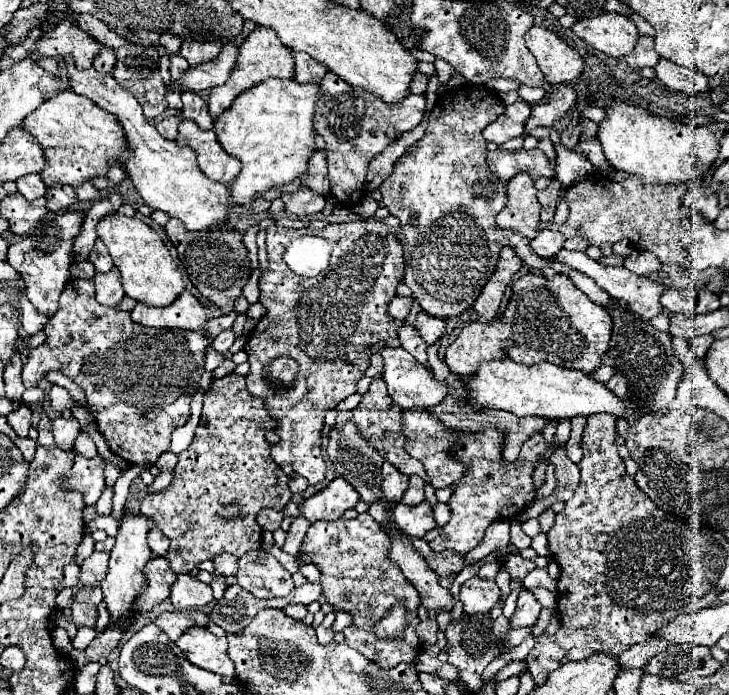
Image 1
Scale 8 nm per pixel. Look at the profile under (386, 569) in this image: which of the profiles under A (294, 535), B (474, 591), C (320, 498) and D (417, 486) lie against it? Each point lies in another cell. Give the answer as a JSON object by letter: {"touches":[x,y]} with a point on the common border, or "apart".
{"A":{"touches":[303,537]},"B":"apart","C":{"touches":[327,520]},"D":"apart"}

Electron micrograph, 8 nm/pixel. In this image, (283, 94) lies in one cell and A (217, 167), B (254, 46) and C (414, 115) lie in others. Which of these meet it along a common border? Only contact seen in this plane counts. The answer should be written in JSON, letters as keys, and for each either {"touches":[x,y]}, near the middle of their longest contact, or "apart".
{"A":{"touches":[228,154]},"B":{"touches":[252,88]},"C":{"touches":[315,108]}}

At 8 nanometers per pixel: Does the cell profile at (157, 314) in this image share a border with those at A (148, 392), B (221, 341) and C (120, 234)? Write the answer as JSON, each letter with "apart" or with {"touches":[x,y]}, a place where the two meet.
{"A":{"touches":[163,327]},"B":"apart","C":{"touches":[161,306]}}

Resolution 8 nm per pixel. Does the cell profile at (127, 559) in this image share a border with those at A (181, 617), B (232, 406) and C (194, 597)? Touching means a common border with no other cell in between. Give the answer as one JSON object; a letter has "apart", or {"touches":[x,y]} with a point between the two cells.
{"A":"apart","B":{"touches":[150,517]},"C":"apart"}

